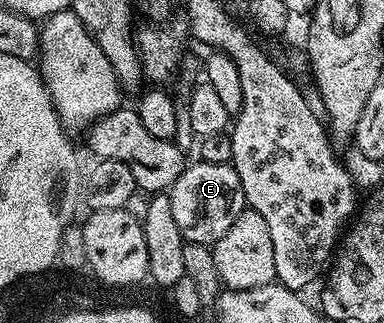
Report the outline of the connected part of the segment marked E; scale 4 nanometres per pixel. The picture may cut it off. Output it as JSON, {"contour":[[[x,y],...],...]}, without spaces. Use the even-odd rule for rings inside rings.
{"contour":[[[196,160],[194,164],[188,164],[184,168],[183,174],[171,186],[169,190],[171,209],[175,213],[177,227],[183,230],[184,242],[214,247],[221,239],[221,235],[225,235],[225,231],[229,231],[229,227],[233,227],[233,223],[243,214],[247,205],[245,191],[241,187],[241,179],[232,165],[214,165],[201,160]]]}

